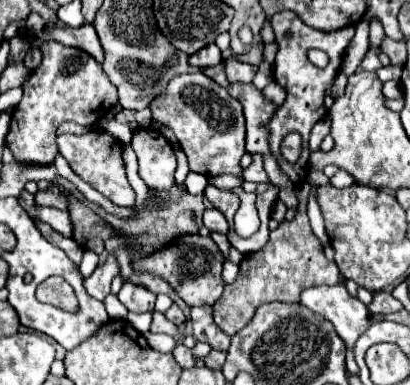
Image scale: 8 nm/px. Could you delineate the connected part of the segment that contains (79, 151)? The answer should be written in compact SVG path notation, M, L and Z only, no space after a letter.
M92 129L84 135L58 135L58 149L72 167L72 171L82 177L86 183L90 183L96 191L100 191L104 197L108 197L114 205L134 205L134 189L130 187L126 173L124 173L124 161L122 161L122 145L114 141L108 133L102 133L98 129Z

